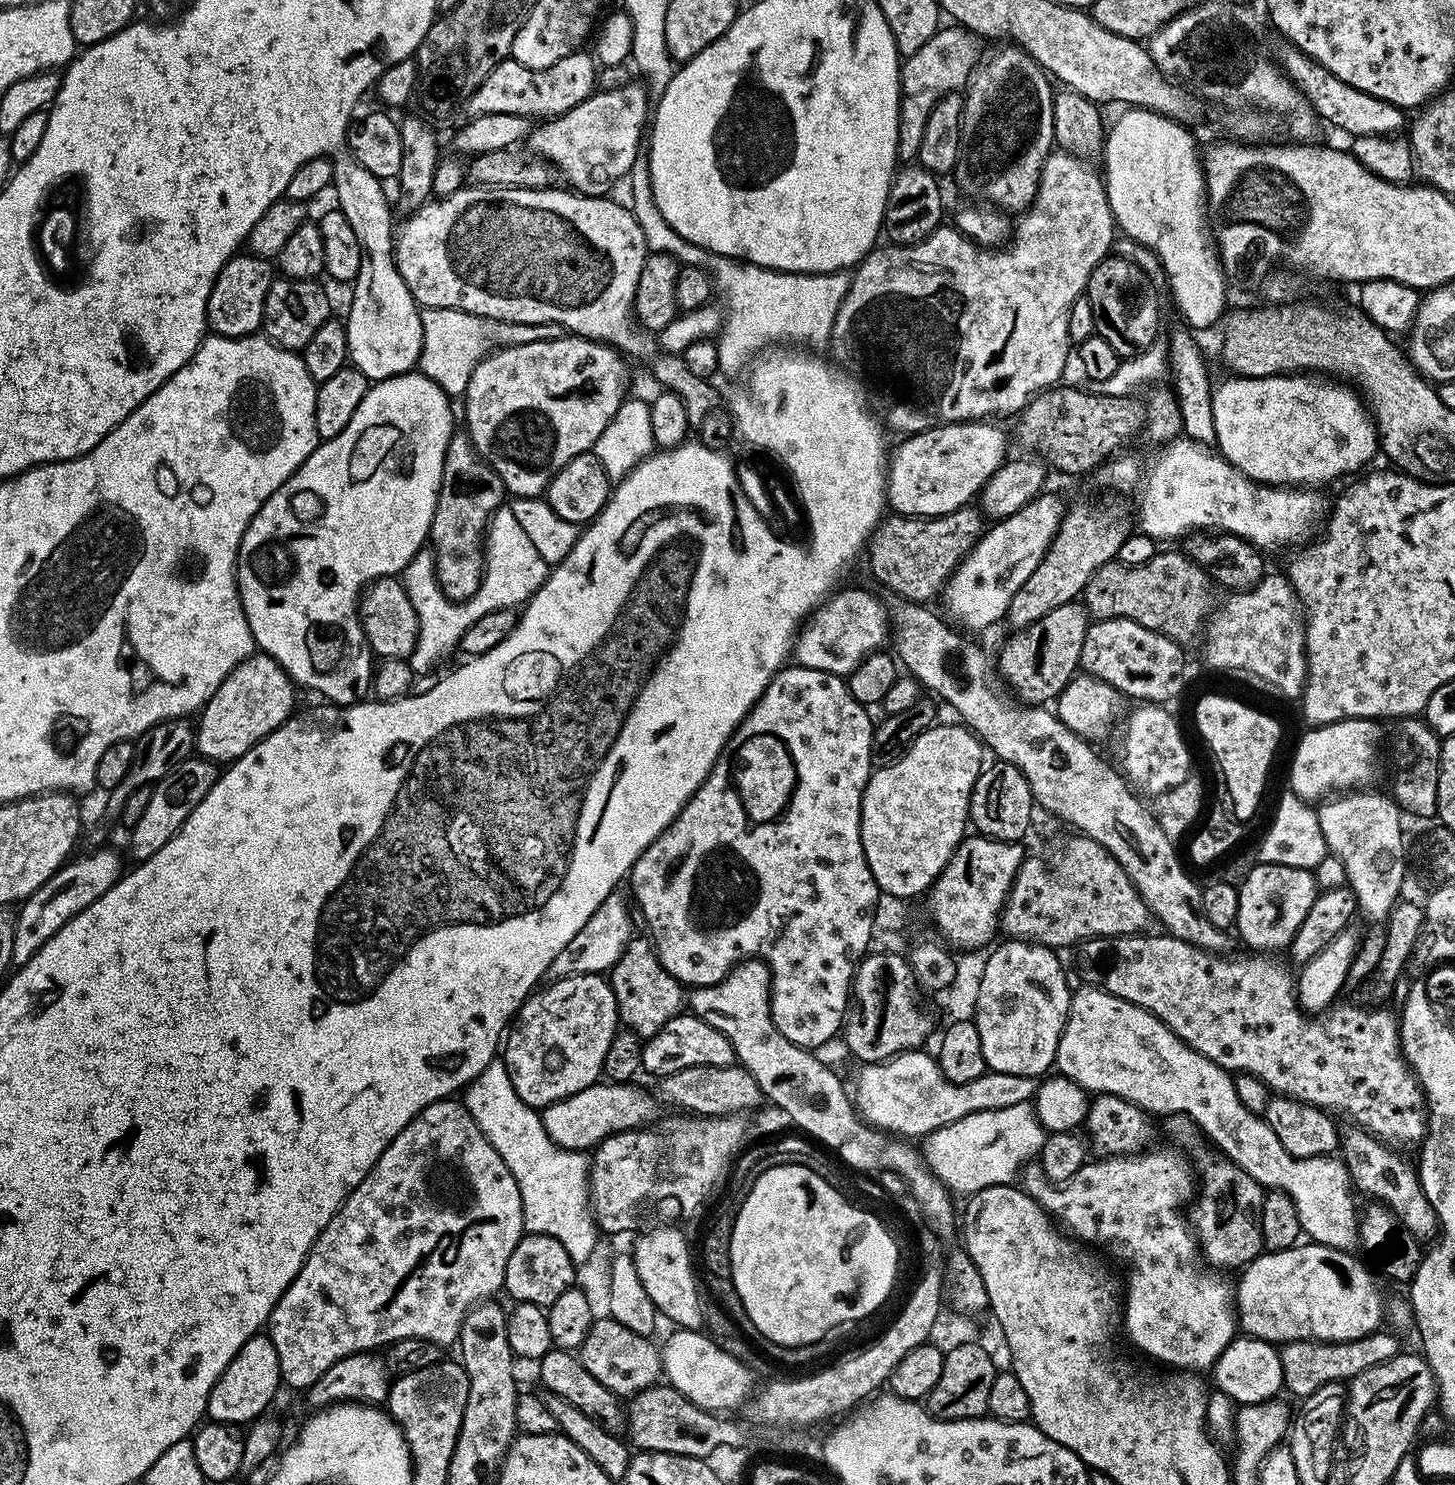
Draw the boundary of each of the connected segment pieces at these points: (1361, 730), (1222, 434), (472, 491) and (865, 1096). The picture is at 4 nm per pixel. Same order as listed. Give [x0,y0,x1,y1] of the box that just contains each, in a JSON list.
[[1288,719,1382,802],[1212,374,1378,486],[429,431,504,600],[854,1048,1039,1138]]

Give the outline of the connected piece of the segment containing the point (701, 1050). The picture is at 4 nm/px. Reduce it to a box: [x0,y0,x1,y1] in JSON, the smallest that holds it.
[640,1014,737,1078]

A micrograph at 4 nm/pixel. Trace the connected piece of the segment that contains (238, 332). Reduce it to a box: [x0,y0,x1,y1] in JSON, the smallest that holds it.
[208,254,274,336]

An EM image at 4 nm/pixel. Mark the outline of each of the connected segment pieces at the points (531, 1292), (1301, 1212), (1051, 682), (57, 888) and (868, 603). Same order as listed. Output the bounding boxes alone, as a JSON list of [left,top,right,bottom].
[[503,1234,577,1309],[1054,985,1360,1252],[998,602,1089,706],[12,846,124,967],[794,587,890,678]]

